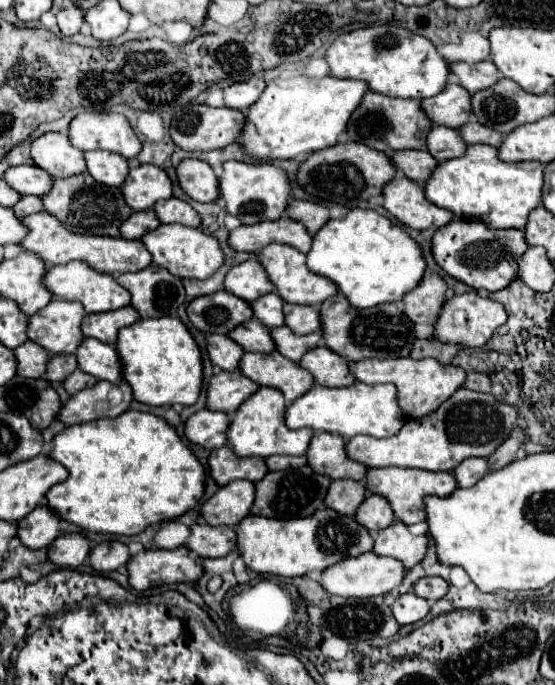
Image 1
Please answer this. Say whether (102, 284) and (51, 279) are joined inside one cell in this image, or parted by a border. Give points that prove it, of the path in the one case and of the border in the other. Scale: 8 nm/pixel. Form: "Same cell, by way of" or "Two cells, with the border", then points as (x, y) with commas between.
Same cell, by way of (54, 283)

